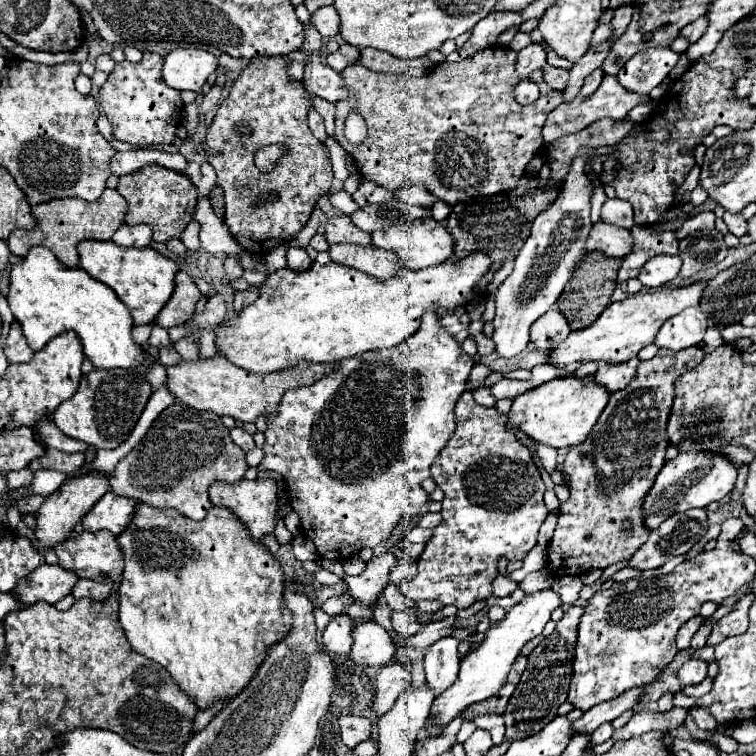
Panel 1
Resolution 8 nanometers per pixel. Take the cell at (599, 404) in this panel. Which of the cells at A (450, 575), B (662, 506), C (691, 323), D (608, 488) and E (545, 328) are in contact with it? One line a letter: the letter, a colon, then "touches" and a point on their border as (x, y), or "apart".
A: touches (507, 425)
B: apart
C: apart
D: touches (594, 424)
E: apart

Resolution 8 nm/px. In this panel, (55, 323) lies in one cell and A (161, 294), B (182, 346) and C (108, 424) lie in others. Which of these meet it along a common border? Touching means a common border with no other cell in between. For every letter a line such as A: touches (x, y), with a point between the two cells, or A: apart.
A: touches (112, 290)
B: apart
C: touches (116, 368)

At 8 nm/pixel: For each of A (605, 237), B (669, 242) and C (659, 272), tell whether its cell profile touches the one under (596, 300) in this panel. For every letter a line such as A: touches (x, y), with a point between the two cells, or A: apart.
A: touches (604, 254)
B: touches (618, 271)
C: apart

